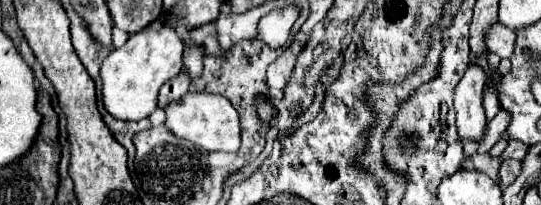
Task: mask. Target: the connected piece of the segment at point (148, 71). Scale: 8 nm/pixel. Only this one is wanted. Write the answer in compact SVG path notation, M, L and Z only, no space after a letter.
M152 24L138 34L132 34L122 48L108 54L102 64L100 76L104 84L104 106L120 120L142 120L152 114L158 102L158 90L162 84L182 72L184 42L176 30L168 24Z

